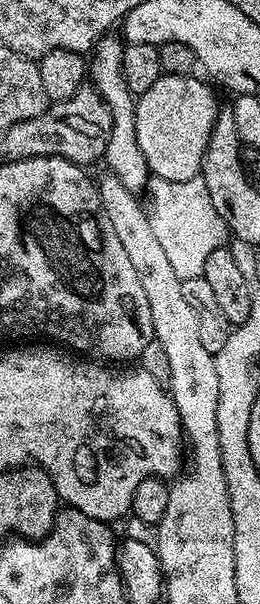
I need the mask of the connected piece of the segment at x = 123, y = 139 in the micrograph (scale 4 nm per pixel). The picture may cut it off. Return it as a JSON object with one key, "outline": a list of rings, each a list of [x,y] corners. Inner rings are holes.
{"outline":[[[106,34],[102,36],[91,53],[94,60],[91,60],[88,65],[87,72],[91,77],[93,87],[99,90],[99,94],[105,99],[111,110],[113,126],[111,138],[107,142],[107,150],[103,157],[103,164],[109,167],[106,169],[112,175],[117,176],[123,182],[123,186],[137,194],[148,185],[151,173],[147,166],[147,158],[143,158],[143,150],[139,150],[139,142],[135,138],[135,110],[137,105],[133,92],[123,78],[124,49],[125,44],[120,35]]]}

